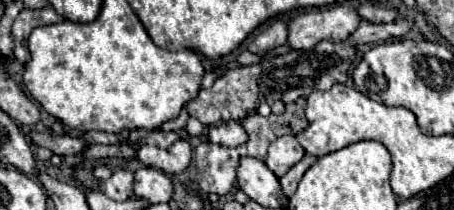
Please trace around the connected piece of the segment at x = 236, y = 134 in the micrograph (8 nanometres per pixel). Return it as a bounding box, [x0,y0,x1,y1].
[209,121,247,147]

